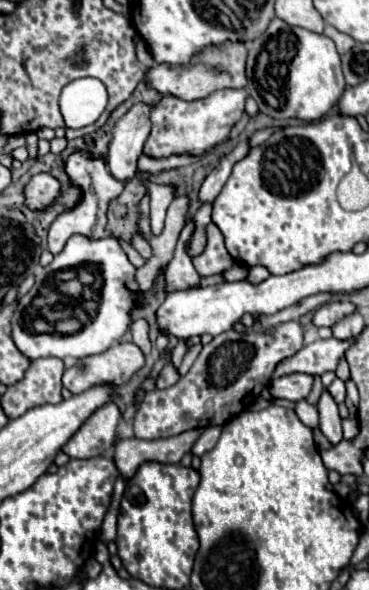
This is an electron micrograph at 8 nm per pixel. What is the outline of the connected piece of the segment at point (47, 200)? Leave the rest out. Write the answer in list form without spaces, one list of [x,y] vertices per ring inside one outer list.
[[[48,172],[34,174],[24,186],[24,204],[32,212],[46,212],[60,198],[62,184]]]

